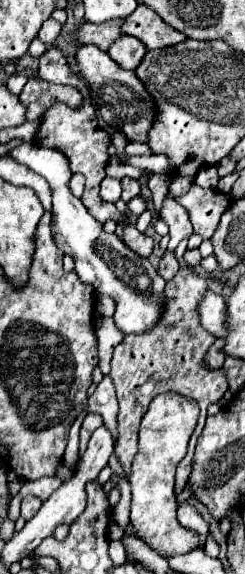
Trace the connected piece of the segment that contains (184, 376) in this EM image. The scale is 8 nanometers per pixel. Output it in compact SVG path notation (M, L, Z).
M183 266L175 274L173 280L165 284L165 306L163 314L153 330L147 330L143 334L129 334L123 338L123 342L115 348L113 360L111 360L111 380L117 390L119 400L119 440L115 446L115 454L121 460L125 472L129 472L129 464L133 462L133 456L137 454L137 438L139 438L139 412L147 412L149 402L161 394L171 390L181 390L181 396L193 398L201 406L201 416L197 422L197 428L189 442L189 452L177 466L177 482L175 490L181 492L187 484L189 472L191 472L191 460L195 442L205 426L207 418L207 406L215 404L223 398L229 384L223 372L213 372L203 368L203 358L209 350L209 346L215 342L215 336L205 332L197 318L197 304L201 302L201 296L207 290L207 282L199 278L191 268Z

